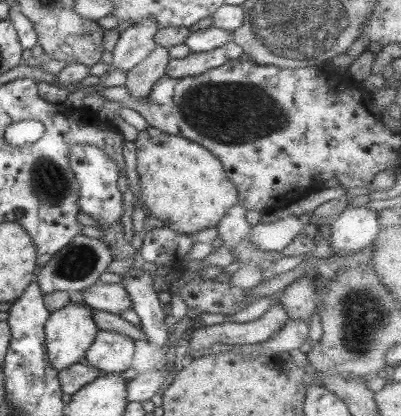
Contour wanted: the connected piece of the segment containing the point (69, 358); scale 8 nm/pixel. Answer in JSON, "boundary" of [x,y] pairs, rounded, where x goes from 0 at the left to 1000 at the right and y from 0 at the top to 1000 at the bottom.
{"boundary":[[[177,726],[165,738],[132,748],[122,757],[122,767],[112,779],[117,846],[127,875],[145,897],[152,887],[165,887],[172,877],[195,873],[204,858],[212,858],[214,844],[239,817],[239,803],[249,793],[229,767],[234,750],[209,726]]]}

